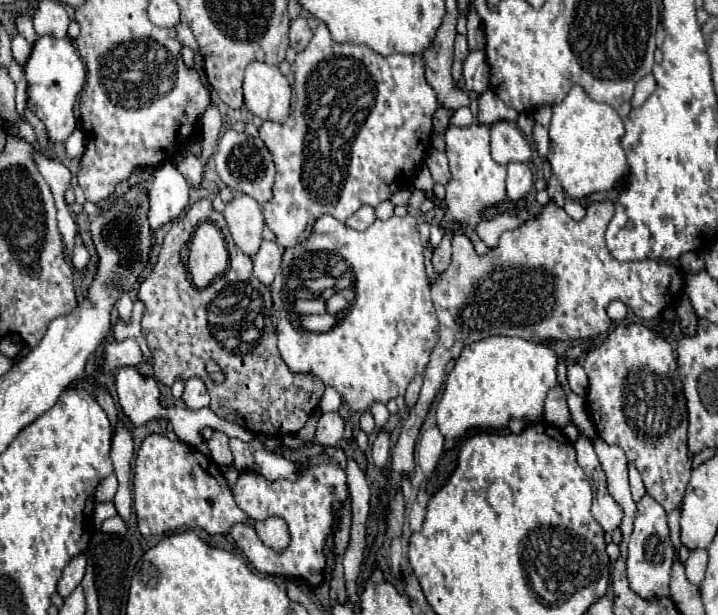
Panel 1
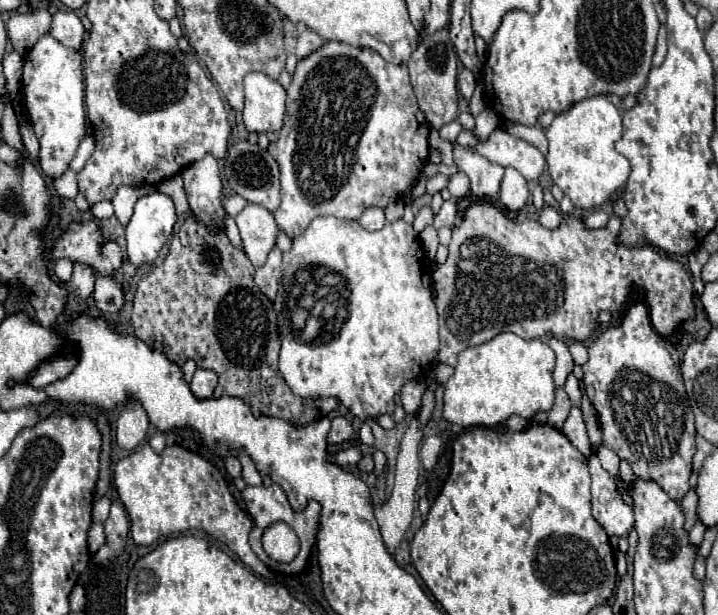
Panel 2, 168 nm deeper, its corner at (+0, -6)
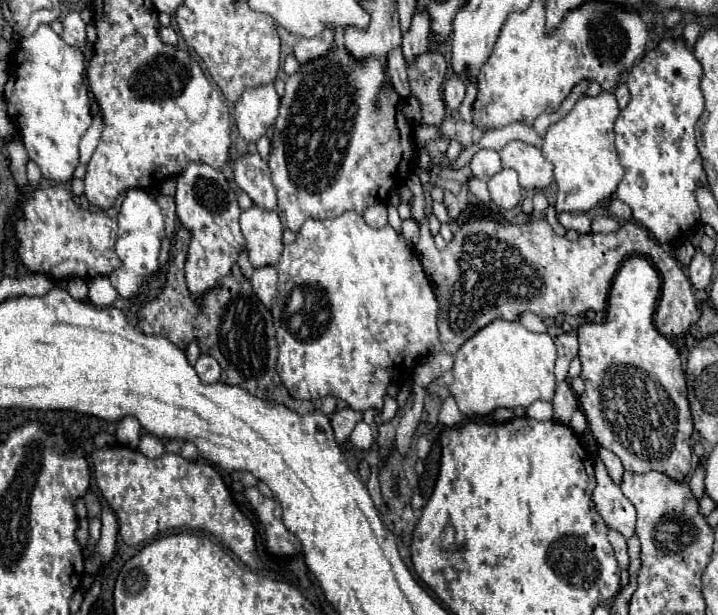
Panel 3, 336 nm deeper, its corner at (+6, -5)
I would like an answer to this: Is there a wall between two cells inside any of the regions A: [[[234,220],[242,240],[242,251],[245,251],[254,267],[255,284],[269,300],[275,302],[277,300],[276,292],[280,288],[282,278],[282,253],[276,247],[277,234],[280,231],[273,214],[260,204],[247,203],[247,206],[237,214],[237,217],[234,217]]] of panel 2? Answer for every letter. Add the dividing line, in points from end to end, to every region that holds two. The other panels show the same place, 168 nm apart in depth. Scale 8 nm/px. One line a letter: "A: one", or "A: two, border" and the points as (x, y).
A: two, border (275, 247), (269, 251), (266, 260), (254, 269)

